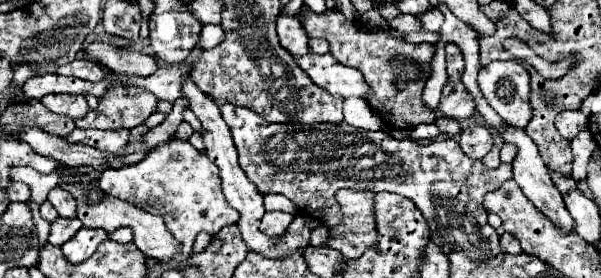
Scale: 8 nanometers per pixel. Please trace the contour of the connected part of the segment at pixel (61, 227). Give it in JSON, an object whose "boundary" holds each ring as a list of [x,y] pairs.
{"boundary":[[[57,217],[53,223],[51,223],[51,233],[47,237],[47,241],[51,245],[57,245],[61,247],[65,241],[69,241],[79,229],[81,229],[81,221],[77,219],[63,219],[63,217]]]}

